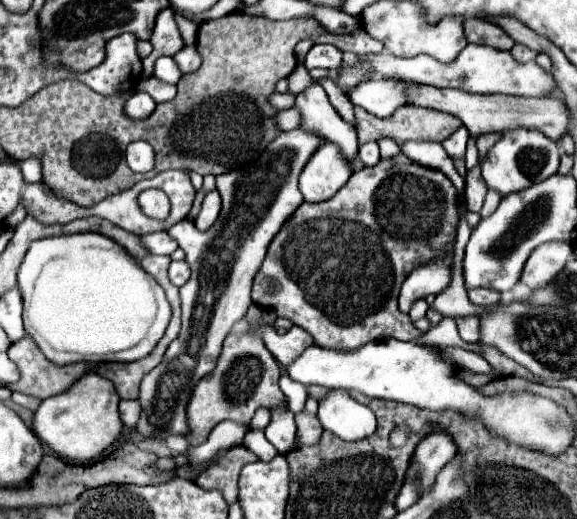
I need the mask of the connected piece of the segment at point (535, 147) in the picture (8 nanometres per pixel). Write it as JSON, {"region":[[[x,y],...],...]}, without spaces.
{"region":[[[508,130],[502,132],[502,140],[488,150],[486,160],[482,162],[482,176],[490,190],[506,196],[556,174],[560,164],[560,152],[560,146],[556,142],[550,142],[550,138],[540,134],[538,130]]]}

